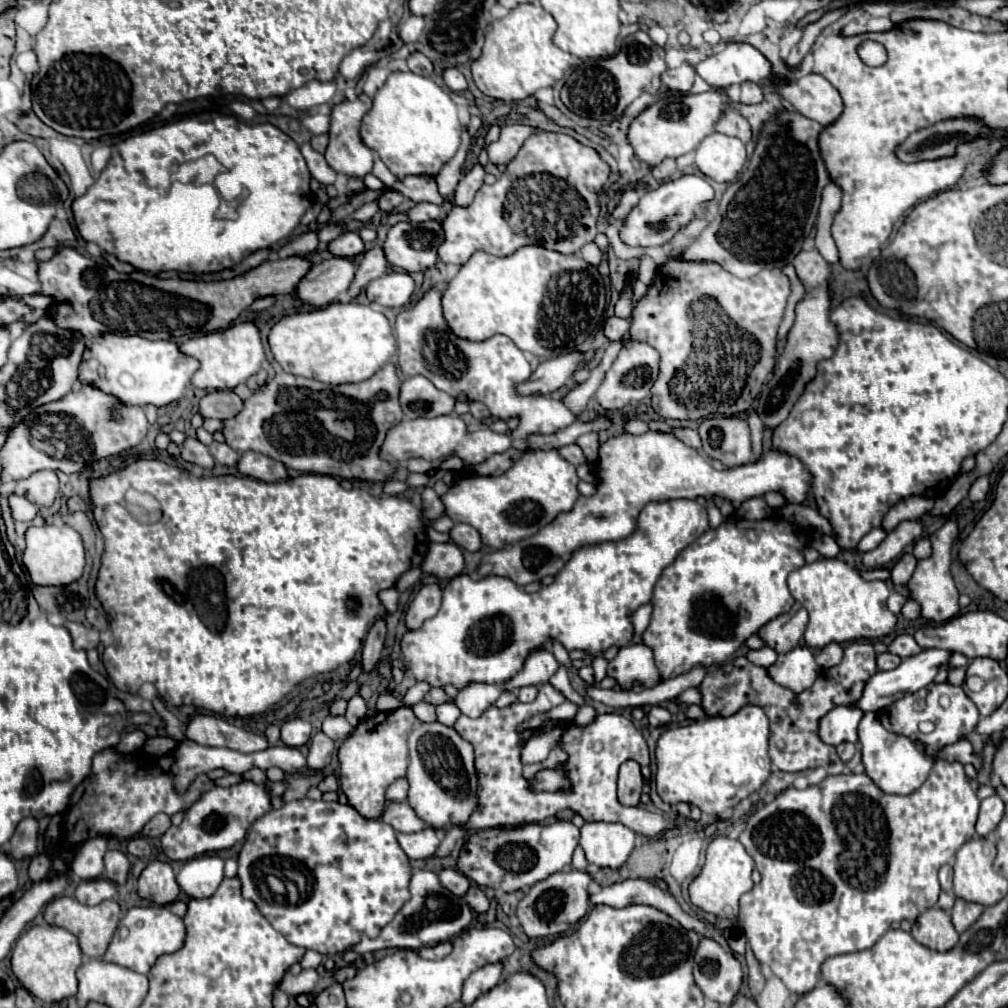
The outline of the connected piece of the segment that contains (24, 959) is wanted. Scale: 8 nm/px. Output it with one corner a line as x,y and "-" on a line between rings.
49,924
29,928
17,940
11,954
11,970
17,976
17,980
23,984
25,990
29,990
33,996
37,996
47,1004
61,1002
77,994
75,972
79,966
81,966
81,948
77,936
73,936
65,928

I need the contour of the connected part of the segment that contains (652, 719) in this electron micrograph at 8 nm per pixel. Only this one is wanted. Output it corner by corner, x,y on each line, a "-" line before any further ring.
653,706
653,708
649,710
647,718
649,718
649,724
651,724
651,726
661,726
661,724
671,722
671,714
669,714
665,708
661,708
661,706

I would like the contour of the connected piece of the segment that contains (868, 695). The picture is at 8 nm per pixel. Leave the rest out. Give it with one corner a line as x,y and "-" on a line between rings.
927,648
927,650
919,652
917,656
905,658
897,668
893,668
893,670
889,670
889,672
877,672
875,676
869,678
869,682
867,682
865,690
863,690
863,696
861,696
861,700
857,702
857,706
859,706
861,710
865,710
865,712
877,712
877,710
881,710
881,708
887,708
887,706
893,704
895,700
899,700
899,698
903,698
903,696
907,696
907,694
913,694
913,692
925,688
927,684
933,682
933,678
937,676
939,668
949,662
951,654
953,654
953,652
949,652
949,650

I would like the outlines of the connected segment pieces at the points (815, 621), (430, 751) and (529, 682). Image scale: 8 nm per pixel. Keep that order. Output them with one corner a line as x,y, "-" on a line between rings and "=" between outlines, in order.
821,558
791,572
789,590
791,596
809,612
809,624
803,636
809,648
823,648
831,642
843,644
851,640
883,638
893,632
897,624
897,616
887,608
887,584
883,580
863,580
855,568
839,558
=
421,722
409,734
409,806
431,826
463,824
477,804
477,776
473,766
473,746
453,728
439,722
=
535,650
527,662
525,668
513,676
509,682
505,682
507,690
515,690
521,686
539,686
545,684
559,668
559,662
555,660
555,656
549,650

